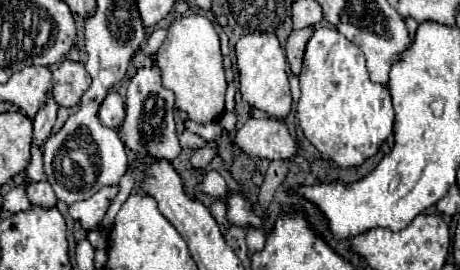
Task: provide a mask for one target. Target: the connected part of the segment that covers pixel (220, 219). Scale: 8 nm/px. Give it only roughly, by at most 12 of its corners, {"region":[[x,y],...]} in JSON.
{"region":[[212,200],[210,212],[222,228],[228,228],[226,206]]}

